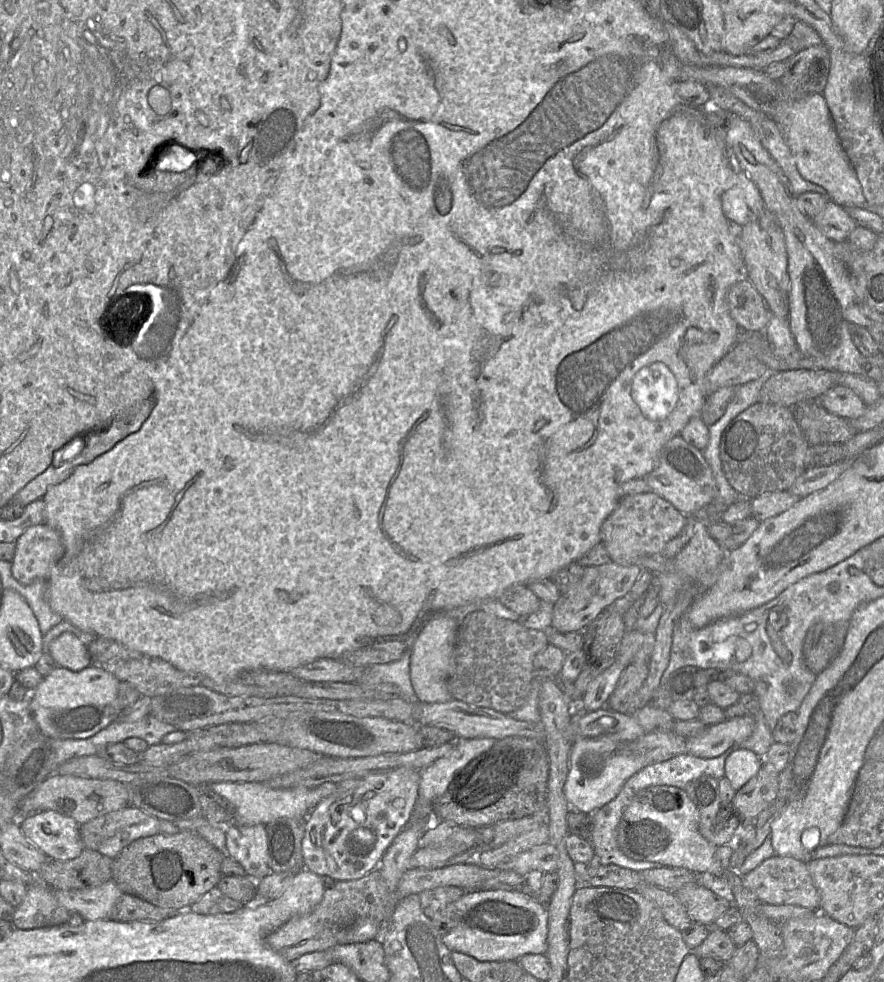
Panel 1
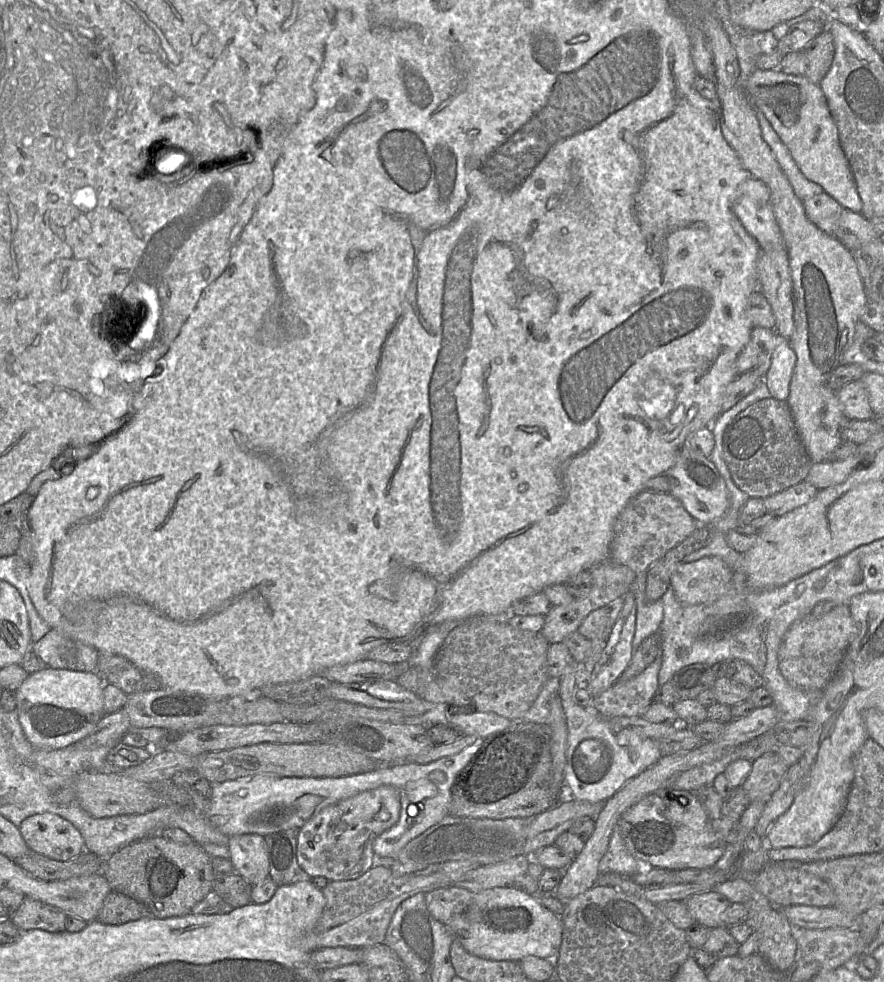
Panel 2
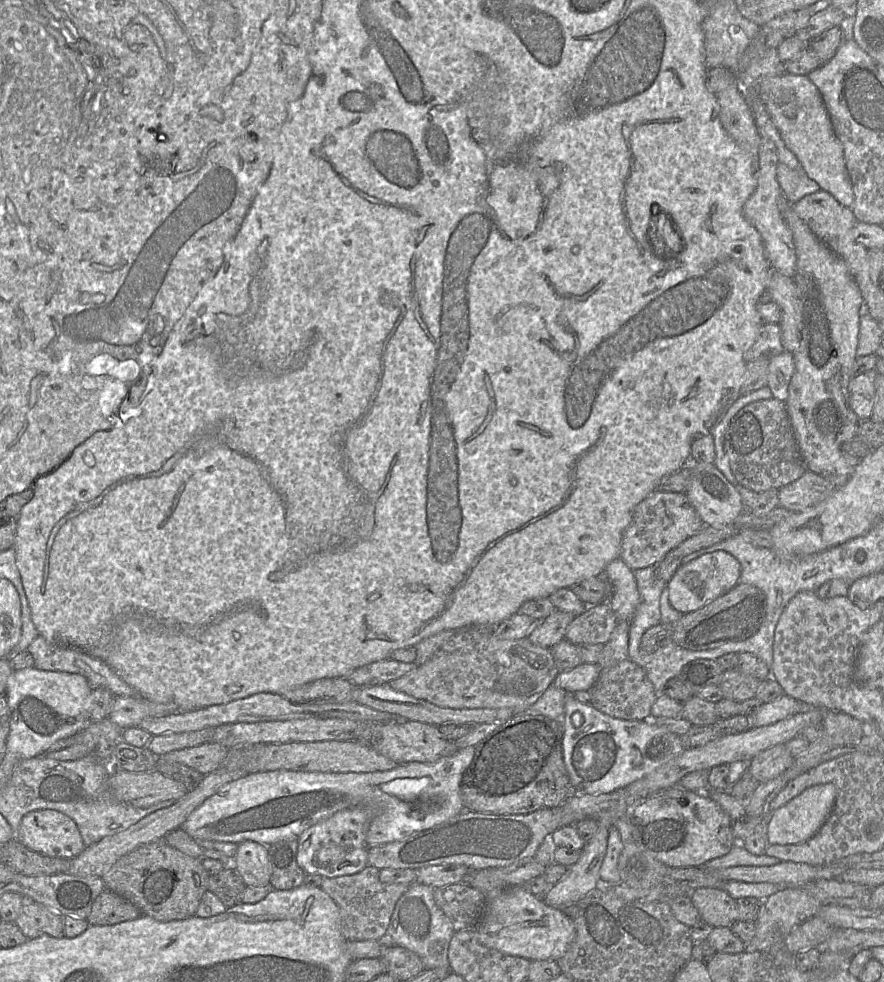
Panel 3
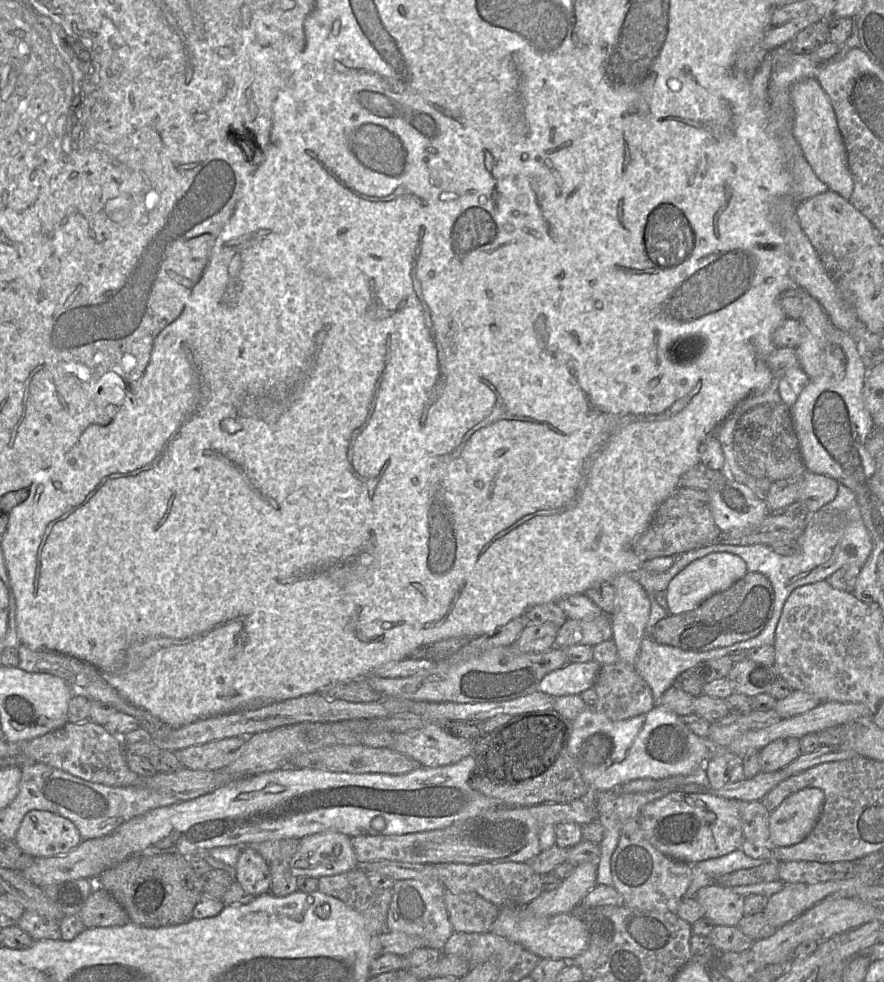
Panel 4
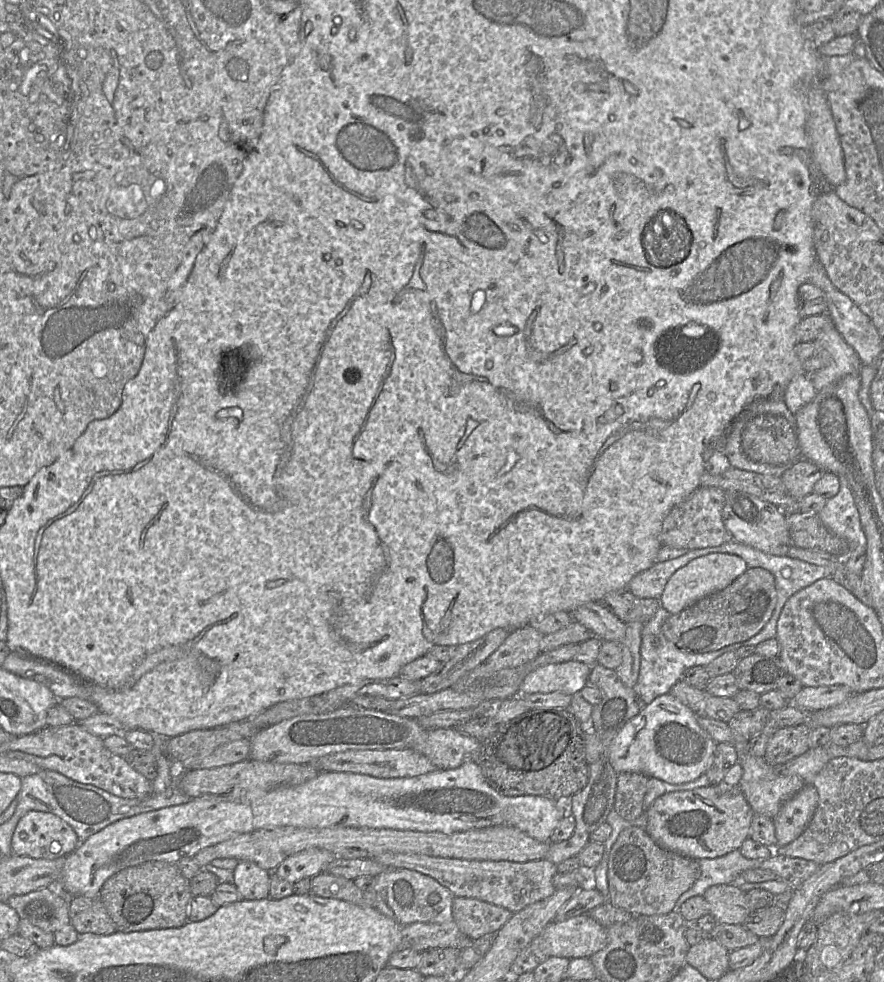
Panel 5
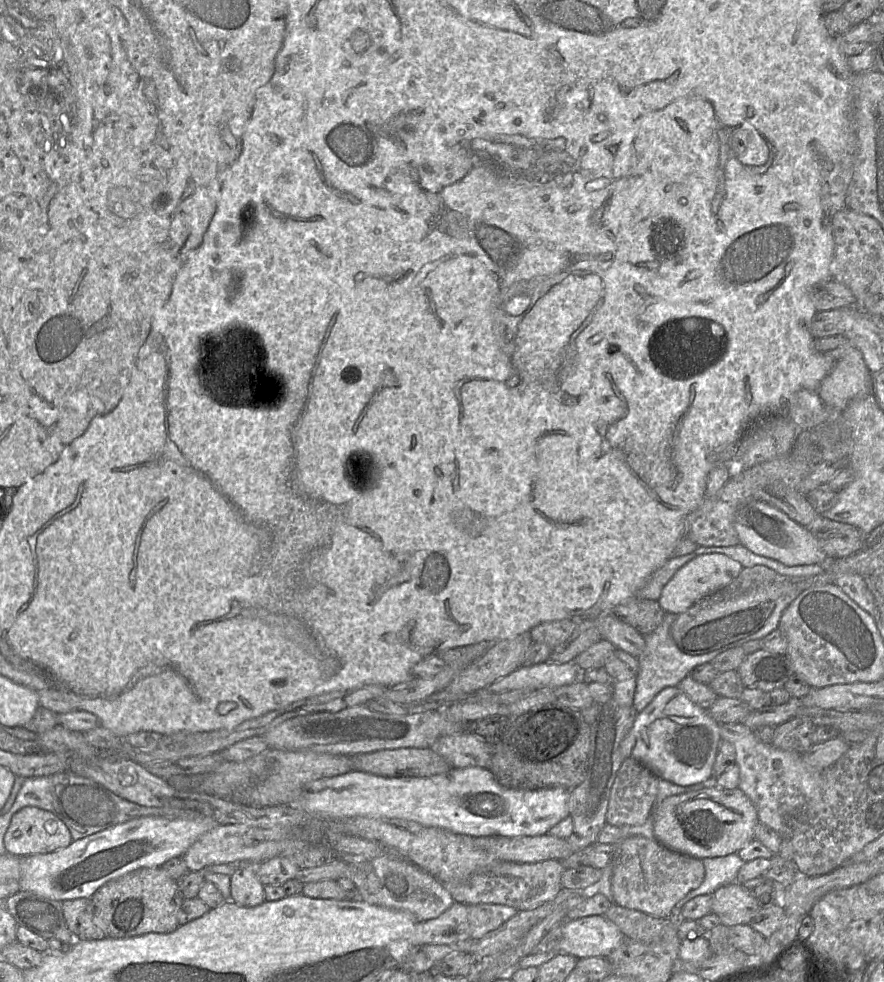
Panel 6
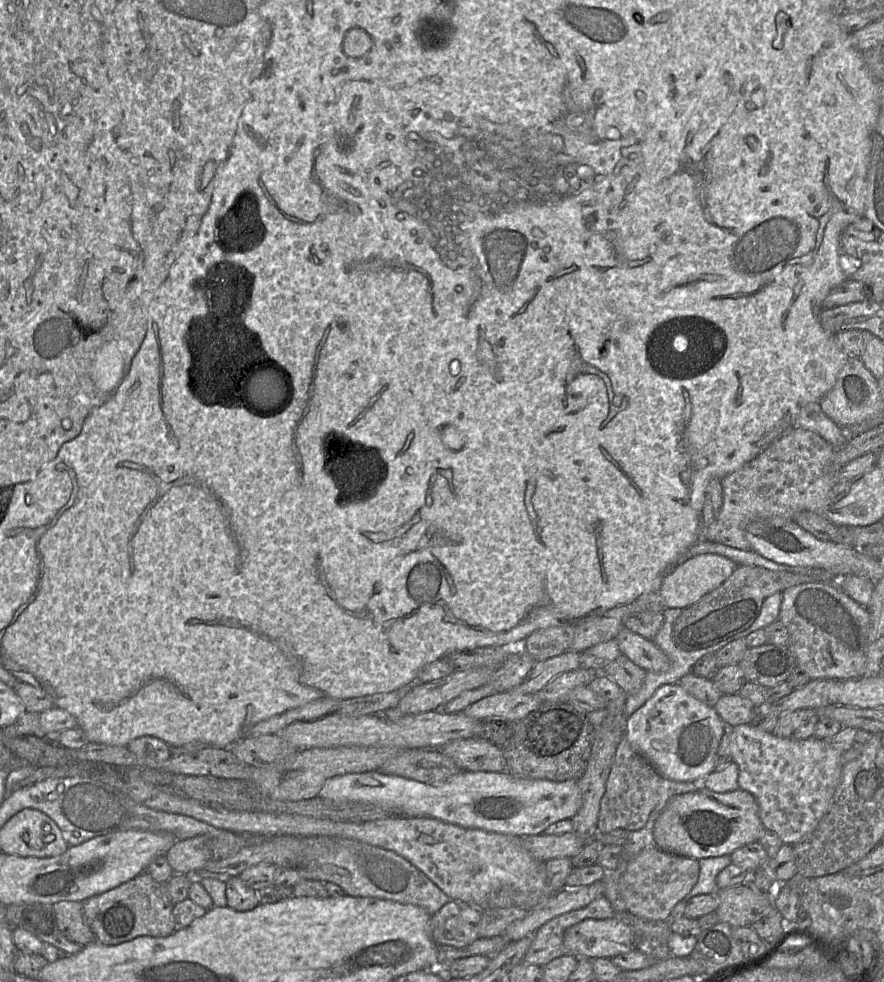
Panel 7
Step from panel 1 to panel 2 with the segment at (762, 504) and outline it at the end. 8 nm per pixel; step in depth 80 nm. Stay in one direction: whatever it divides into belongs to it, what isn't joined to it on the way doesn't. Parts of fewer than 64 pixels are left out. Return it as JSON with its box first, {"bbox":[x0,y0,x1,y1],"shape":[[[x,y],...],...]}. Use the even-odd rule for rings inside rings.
{"bbox":[764,480,819,517],"shape":[[[803,480],[783,491],[764,498],[767,513],[775,517],[790,512],[812,500],[819,490]]]}

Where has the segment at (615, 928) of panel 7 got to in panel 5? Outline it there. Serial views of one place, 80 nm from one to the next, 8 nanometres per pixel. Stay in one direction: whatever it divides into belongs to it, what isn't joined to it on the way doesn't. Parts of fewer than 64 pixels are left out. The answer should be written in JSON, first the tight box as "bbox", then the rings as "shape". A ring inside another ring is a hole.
{"bbox":[537,914,607,958],"shape":[[[587,914],[550,922],[537,937],[548,957],[589,958],[607,944],[606,928]]]}

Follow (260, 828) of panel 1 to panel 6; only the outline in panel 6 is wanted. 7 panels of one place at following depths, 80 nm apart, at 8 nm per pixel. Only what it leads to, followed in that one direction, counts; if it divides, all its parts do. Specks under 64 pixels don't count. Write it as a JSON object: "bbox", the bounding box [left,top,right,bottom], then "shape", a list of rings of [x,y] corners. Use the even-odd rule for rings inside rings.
{"bbox":[230,864,265,907],"shape":[[[237,864],[230,882],[230,900],[240,906],[255,907],[265,901],[264,885],[256,874],[257,864]]]}

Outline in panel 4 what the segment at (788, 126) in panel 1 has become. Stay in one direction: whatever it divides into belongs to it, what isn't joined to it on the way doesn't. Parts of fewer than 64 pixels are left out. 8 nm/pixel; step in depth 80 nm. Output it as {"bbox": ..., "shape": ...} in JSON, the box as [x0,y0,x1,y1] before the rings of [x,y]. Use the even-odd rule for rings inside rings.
{"bbox":[790,78,854,200],"shape":[[[809,78],[791,87],[790,99],[794,111],[793,134],[804,157],[829,190],[849,200],[854,188],[853,178],[848,166],[847,151],[828,95],[817,79]]]}

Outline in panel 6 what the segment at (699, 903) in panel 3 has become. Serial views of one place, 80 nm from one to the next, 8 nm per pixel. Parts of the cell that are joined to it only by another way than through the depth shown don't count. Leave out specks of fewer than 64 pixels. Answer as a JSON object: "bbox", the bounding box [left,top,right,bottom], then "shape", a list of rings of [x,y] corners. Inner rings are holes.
{"bbox":[712,882,761,927],"shape":[[[737,882],[719,887],[712,894],[712,913],[727,927],[749,924],[761,908],[751,890]]]}

